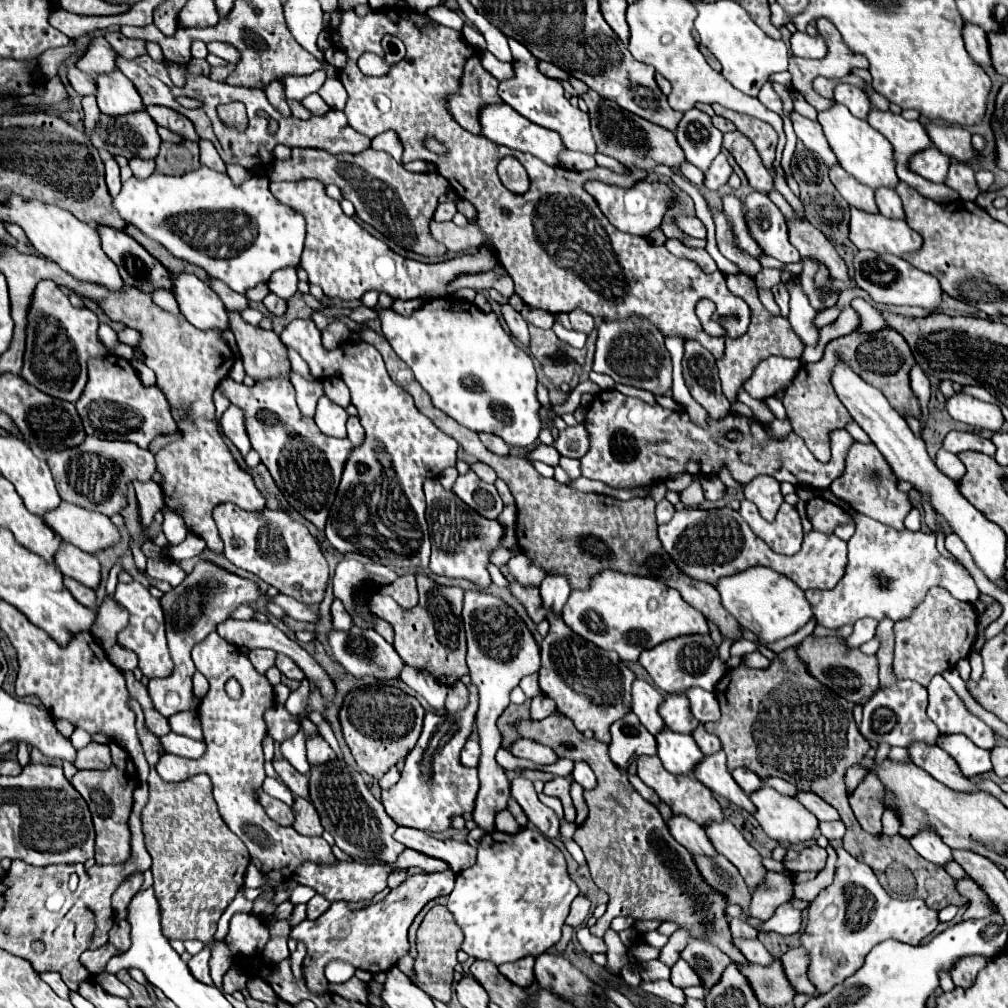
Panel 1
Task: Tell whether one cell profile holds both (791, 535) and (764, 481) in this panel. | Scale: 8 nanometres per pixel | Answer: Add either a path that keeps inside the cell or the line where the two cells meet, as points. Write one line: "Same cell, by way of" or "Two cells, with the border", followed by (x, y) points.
Two cells, with the border (746, 499), (757, 506), (759, 514), (767, 522), (775, 520), (775, 516), (784, 501)

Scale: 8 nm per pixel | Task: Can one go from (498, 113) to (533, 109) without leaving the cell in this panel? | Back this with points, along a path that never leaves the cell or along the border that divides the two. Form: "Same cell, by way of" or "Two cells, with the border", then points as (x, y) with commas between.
Two cells, with the border (503, 103), (514, 108), (532, 123), (558, 132), (565, 143), (566, 149)

